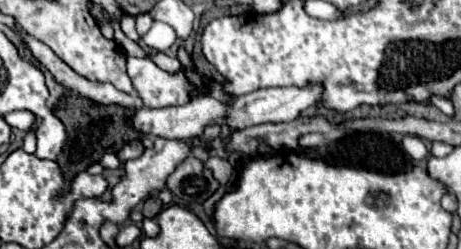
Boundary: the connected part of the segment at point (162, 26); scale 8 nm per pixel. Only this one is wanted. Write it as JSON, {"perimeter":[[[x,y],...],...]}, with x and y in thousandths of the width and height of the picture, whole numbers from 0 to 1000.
{"perimeter":[[[336,84],[332,108],[323,116],[323,133],[310,149],[315,181],[328,189],[328,197],[336,197],[336,205],[367,197],[380,173],[380,157],[384,157],[380,124],[362,92],[349,92],[349,84]]]}

